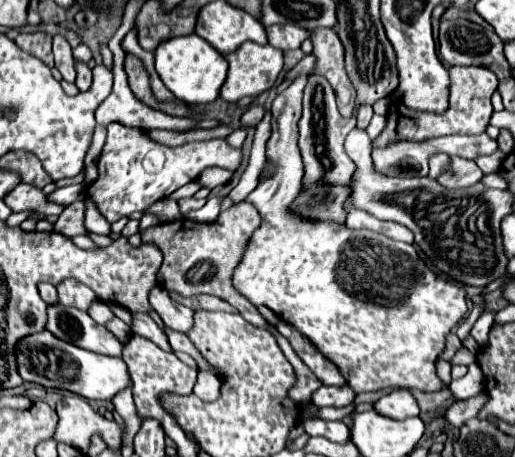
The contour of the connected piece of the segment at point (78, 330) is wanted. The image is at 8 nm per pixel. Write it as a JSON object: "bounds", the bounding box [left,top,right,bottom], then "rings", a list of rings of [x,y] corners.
{"bounds":[48,303,122,357],"rings":[[[62,303],[48,305],[48,325],[56,337],[70,341],[82,349],[120,357],[122,343],[104,327],[92,321],[92,317],[76,307],[66,307]]]}

